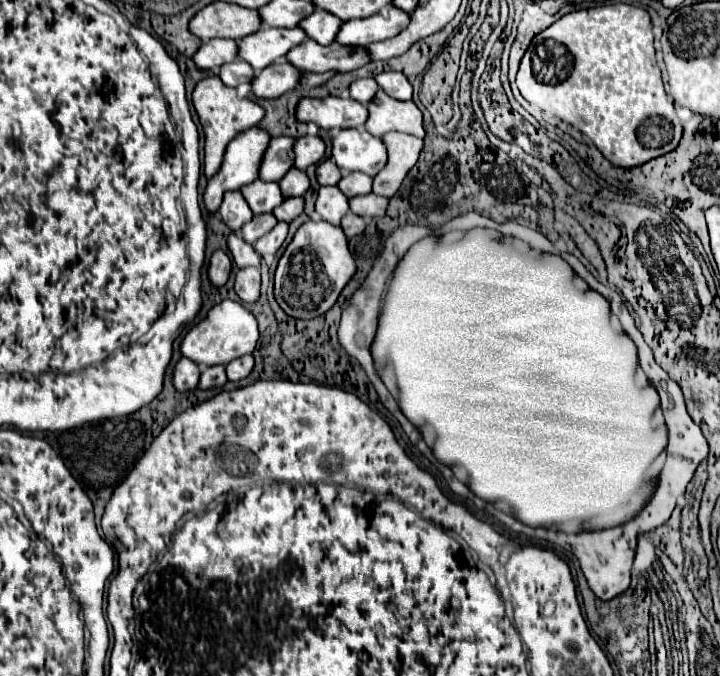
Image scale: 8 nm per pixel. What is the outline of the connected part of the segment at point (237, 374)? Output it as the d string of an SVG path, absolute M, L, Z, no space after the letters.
M252 355L238 357L238 359L234 359L232 363L226 365L226 377L228 377L228 381L240 381L240 379L250 375L252 367L254 367L254 357Z

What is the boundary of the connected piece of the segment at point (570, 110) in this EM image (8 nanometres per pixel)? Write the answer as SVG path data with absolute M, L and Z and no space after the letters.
M617 2L578 9L544 29L540 39L560 43L560 47L572 55L572 71L568 71L564 79L554 79L554 83L536 79L536 71L532 71L536 43L530 43L516 75L516 85L528 103L550 111L588 135L598 151L616 167L638 167L678 147L678 143L662 141L644 143L644 135L648 133L646 129L650 129L650 123L644 121L654 115L674 121L672 127L676 129L676 135L680 135L678 131L682 129L660 79L652 25L646 9Z

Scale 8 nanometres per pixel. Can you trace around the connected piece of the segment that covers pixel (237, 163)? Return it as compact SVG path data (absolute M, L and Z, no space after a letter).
M252 127L230 141L218 175L208 181L208 187L204 191L204 207L208 213L218 213L222 195L226 191L240 189L242 185L258 179L256 171L260 167L260 159L268 147L268 141L270 137L266 131L260 131L258 127Z

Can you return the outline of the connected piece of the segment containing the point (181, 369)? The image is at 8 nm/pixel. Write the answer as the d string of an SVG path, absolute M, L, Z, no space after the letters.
M180 359L172 371L172 385L176 391L192 391L196 389L200 379L200 367L190 359Z

